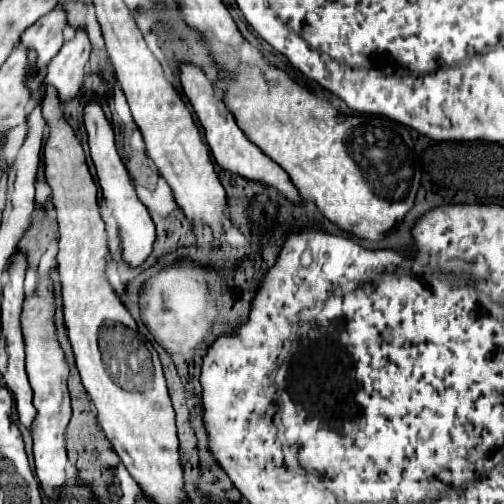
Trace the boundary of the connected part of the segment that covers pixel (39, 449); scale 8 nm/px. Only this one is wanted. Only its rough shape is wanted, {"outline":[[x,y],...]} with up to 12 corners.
{"outline":[[51,282],[25,298],[23,336],[37,420],[35,474],[47,498],[65,486],[71,420]]}

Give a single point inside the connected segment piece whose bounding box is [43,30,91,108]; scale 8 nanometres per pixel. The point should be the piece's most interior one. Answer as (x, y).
(65, 73)

